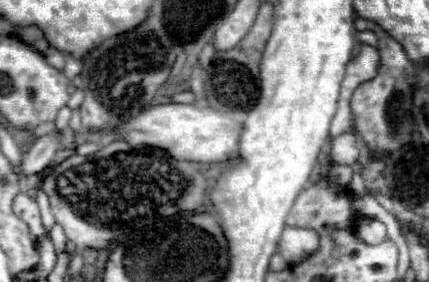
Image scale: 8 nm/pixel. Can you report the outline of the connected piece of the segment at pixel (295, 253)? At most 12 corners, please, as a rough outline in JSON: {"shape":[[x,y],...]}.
{"shape":[[286,227],[278,253],[288,265],[318,249],[318,233]]}

